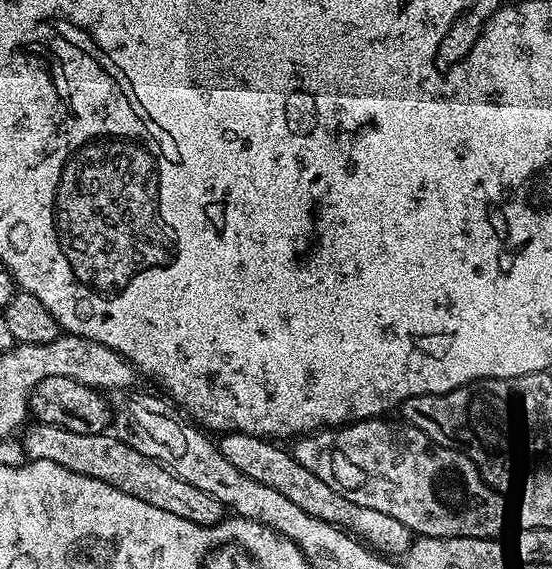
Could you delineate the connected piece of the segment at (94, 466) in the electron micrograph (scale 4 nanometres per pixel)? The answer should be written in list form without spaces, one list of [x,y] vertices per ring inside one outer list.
[[[43,424],[29,425],[27,430],[24,446],[28,449],[29,459],[54,460],[54,464],[62,464],[62,468],[70,468],[70,472],[102,480],[138,500],[146,500],[146,504],[154,504],[154,508],[162,508],[162,512],[182,516],[182,520],[190,520],[199,526],[215,524],[225,517],[225,506],[214,496],[186,483],[163,463],[147,458],[124,442],[117,441],[111,433],[79,434]]]

